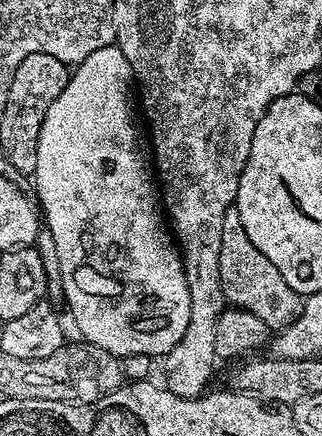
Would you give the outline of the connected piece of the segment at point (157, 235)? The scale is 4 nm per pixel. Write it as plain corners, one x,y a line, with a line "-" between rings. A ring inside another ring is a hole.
110,46
103,50
95,50
95,54
87,54
80,64
72,69
67,86
63,86
63,94
51,102
47,114
43,118
43,126
39,130
39,154
37,155
37,196
40,211
43,213
44,227
55,238
55,254
59,258
61,285
65,291
64,303
69,303
69,312
81,331
80,339
86,344
94,344
107,350
113,356
122,358
129,355
149,355
152,358
163,358
183,338
190,317
191,296
187,291
187,278
181,261
181,250
163,215
163,204
159,199
159,188
151,171
151,160
147,148
141,145
141,132
137,129
137,120
133,117
135,96
129,93
129,87
134,87
135,77
133,67
127,62
123,50

